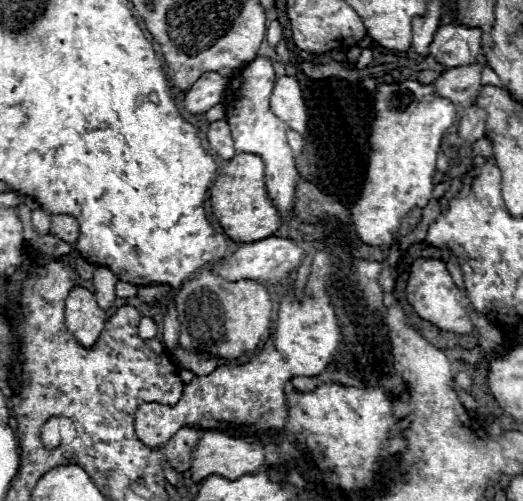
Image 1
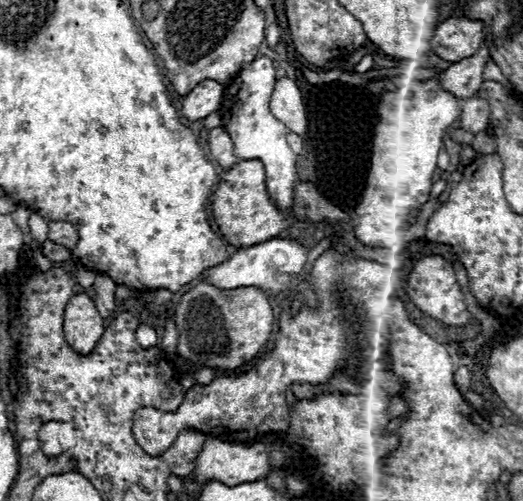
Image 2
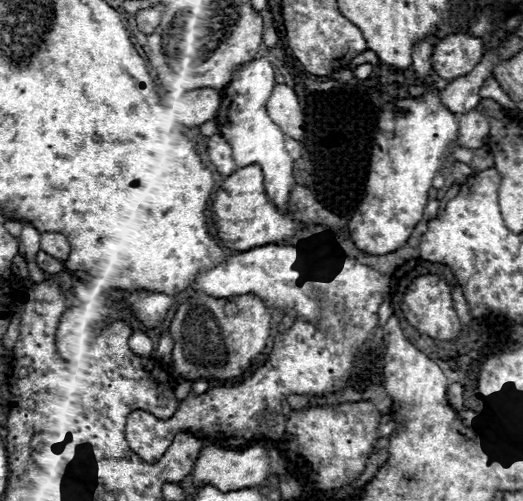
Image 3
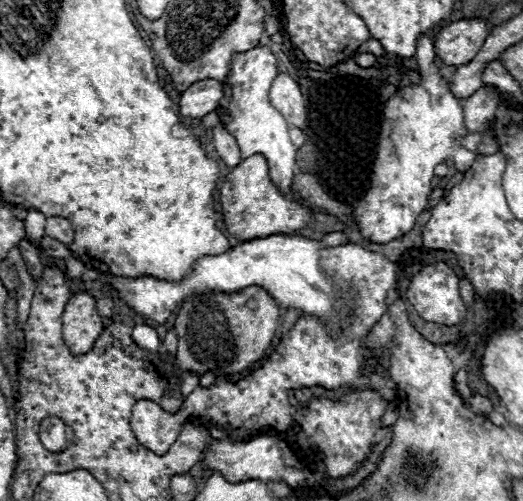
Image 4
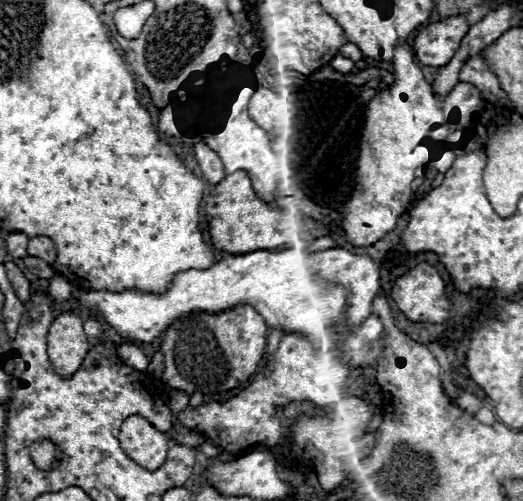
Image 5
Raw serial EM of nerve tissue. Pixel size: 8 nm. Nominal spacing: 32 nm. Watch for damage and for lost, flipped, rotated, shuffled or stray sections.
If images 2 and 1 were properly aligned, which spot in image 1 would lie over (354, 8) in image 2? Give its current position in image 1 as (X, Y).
(355, 3)

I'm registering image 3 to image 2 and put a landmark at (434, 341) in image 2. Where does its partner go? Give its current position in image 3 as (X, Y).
(427, 359)

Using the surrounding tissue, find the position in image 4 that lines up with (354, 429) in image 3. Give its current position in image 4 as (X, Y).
(361, 417)

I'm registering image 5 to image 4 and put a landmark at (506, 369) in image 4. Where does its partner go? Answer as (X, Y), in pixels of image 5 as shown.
(492, 369)

